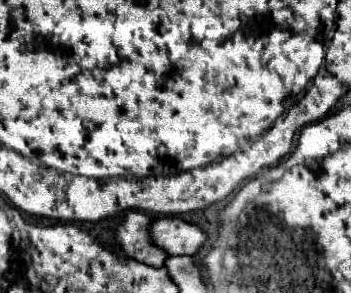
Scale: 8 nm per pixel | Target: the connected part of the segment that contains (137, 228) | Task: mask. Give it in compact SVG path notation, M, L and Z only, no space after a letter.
M130 209L126 211L120 225L116 227L114 237L130 259L152 265L152 267L162 267L168 255L160 247L152 245L150 233L148 233L150 221L152 219L146 213Z

